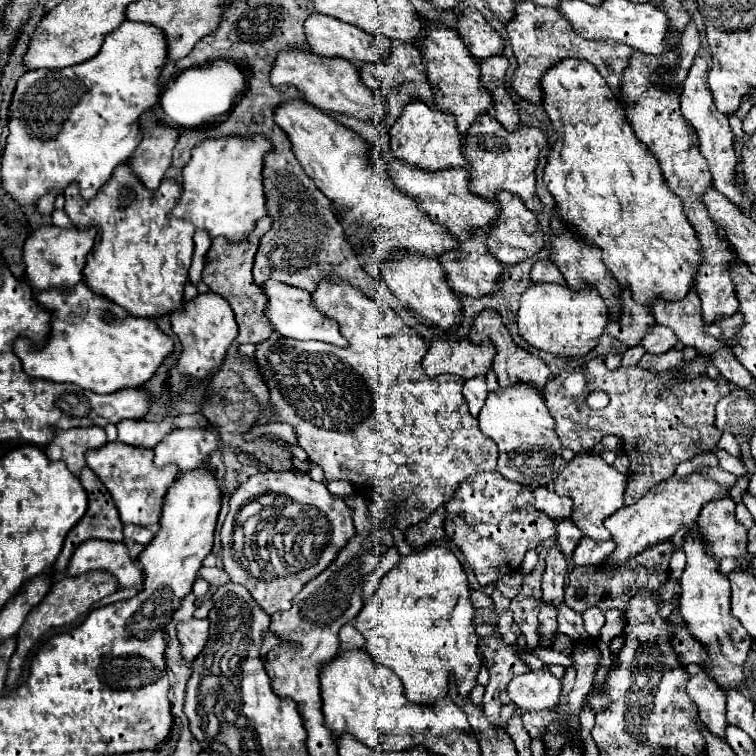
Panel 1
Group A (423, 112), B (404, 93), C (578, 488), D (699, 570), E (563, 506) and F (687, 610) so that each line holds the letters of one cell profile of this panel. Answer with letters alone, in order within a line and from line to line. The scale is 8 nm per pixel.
A
B
C
D F
E

